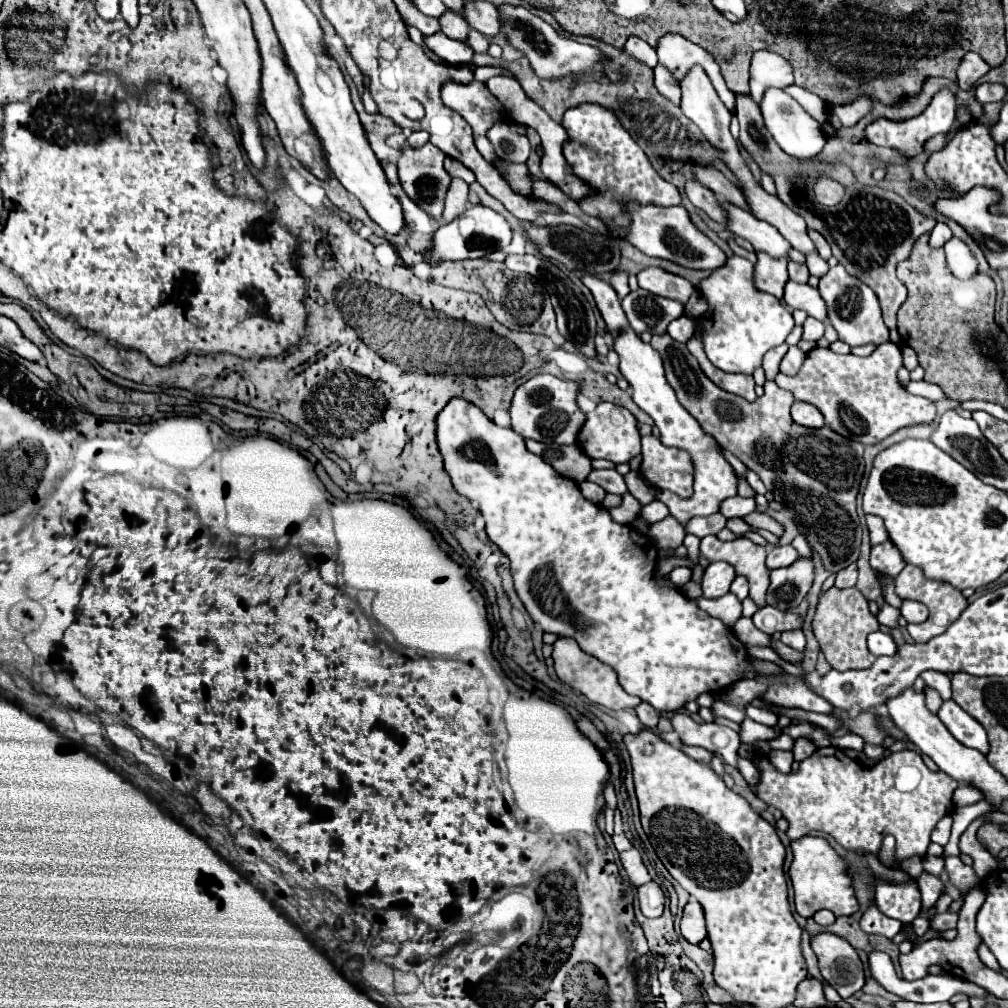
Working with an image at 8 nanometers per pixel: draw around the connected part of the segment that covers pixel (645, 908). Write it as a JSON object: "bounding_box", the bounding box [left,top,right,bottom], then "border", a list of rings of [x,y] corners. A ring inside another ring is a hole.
{"bounding_box":[638,882,666,918],"border":[[[646,882],[646,884],[642,884],[642,886],[638,888],[638,900],[640,900],[642,914],[644,914],[646,918],[658,918],[658,916],[662,916],[666,898],[664,898],[662,888],[660,888],[656,882]]]}

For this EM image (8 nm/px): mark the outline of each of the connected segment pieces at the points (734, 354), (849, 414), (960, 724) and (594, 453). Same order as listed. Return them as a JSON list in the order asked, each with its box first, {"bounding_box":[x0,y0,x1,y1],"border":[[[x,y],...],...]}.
[{"bounding_box":[698,256,794,374],"border":[[[740,256],[728,258],[728,262],[720,270],[714,270],[706,280],[702,280],[698,290],[708,300],[708,306],[710,306],[708,312],[700,318],[700,322],[704,326],[704,350],[706,350],[706,356],[710,358],[710,362],[724,372],[752,374],[762,364],[762,356],[770,348],[780,346],[794,328],[792,312],[786,310],[780,304],[780,300],[772,298],[770,294],[760,294],[752,288],[752,262],[748,262]]]},{"bounding_box":[776,342,936,446],"border":[[[894,342],[880,344],[868,358],[854,354],[834,354],[830,348],[814,348],[806,354],[806,360],[796,376],[778,374],[776,382],[780,388],[794,394],[794,400],[816,406],[826,426],[836,430],[848,440],[864,446],[874,446],[884,438],[892,436],[900,428],[916,424],[932,424],[936,418],[936,406],[924,396],[910,394],[898,382],[898,368],[902,366],[902,352]]]},{"bounding_box":[938,700,990,754],"border":[[[954,700],[944,702],[942,708],[938,710],[938,716],[944,722],[944,726],[950,730],[950,734],[960,744],[964,744],[968,748],[974,748],[974,750],[978,750],[982,754],[988,754],[990,744],[988,744],[986,730],[970,714],[960,710],[960,706],[956,706]]]},{"bounding_box":[576,402,640,464],"border":[[[604,402],[604,404],[598,404],[596,410],[586,416],[588,420],[582,426],[578,440],[576,440],[576,444],[584,450],[584,454],[588,454],[590,458],[612,460],[614,464],[630,462],[630,458],[640,454],[640,434],[636,428],[636,418],[626,408]]]}]

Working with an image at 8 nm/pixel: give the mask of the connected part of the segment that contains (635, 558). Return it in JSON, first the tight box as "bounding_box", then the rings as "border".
{"bounding_box":[438,398,832,714],"border":[[[452,398],[452,402],[448,402],[448,406],[438,414],[438,446],[440,446],[440,452],[444,456],[444,468],[446,472],[450,474],[452,478],[452,484],[454,488],[466,496],[468,500],[476,502],[480,506],[480,512],[486,520],[486,532],[488,532],[488,538],[510,558],[510,564],[512,564],[512,576],[514,576],[514,588],[516,588],[516,594],[518,598],[522,600],[522,604],[526,606],[530,618],[540,624],[540,628],[544,632],[552,632],[552,634],[558,634],[558,636],[568,636],[568,638],[574,638],[580,648],[586,652],[586,654],[592,654],[594,658],[606,662],[608,666],[612,666],[618,674],[618,680],[622,684],[622,688],[628,692],[628,694],[634,694],[638,696],[642,702],[648,702],[652,708],[656,708],[658,712],[678,712],[680,708],[686,706],[686,702],[692,702],[696,700],[700,694],[704,692],[722,692],[726,688],[730,688],[732,684],[740,682],[740,680],[758,680],[762,676],[774,676],[774,680],[770,682],[768,690],[760,696],[766,706],[772,706],[774,712],[778,712],[780,708],[802,708],[802,710],[812,710],[812,712],[822,712],[822,714],[830,714],[832,712],[832,704],[826,702],[822,696],[818,696],[814,690],[808,688],[808,684],[802,680],[802,676],[792,676],[784,670],[780,672],[774,672],[774,674],[764,674],[764,672],[758,672],[754,668],[754,662],[750,658],[750,654],[746,652],[746,646],[734,636],[732,628],[728,624],[724,624],[720,618],[712,618],[710,614],[706,614],[704,610],[698,608],[698,604],[694,600],[688,600],[680,590],[676,592],[674,588],[670,586],[662,586],[656,576],[654,576],[654,570],[656,570],[656,558],[658,558],[658,548],[652,544],[652,540],[642,534],[638,528],[632,528],[628,524],[618,524],[610,518],[610,512],[600,506],[600,504],[594,504],[590,500],[586,500],[578,488],[576,482],[564,478],[562,474],[558,474],[550,464],[546,464],[540,456],[532,454],[526,450],[526,442],[520,434],[516,434],[512,428],[500,428],[496,426],[492,420],[486,418],[486,414],[470,404],[470,402],[464,402],[460,398]]]}

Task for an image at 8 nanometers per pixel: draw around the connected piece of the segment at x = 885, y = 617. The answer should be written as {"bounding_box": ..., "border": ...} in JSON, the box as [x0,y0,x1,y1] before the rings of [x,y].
{"bounding_box":[878,602,900,626],"border":[[[885,602],[880,608],[880,612],[878,612],[878,622],[884,624],[884,626],[896,626],[898,616],[900,616],[900,610],[896,610],[896,608]]]}

